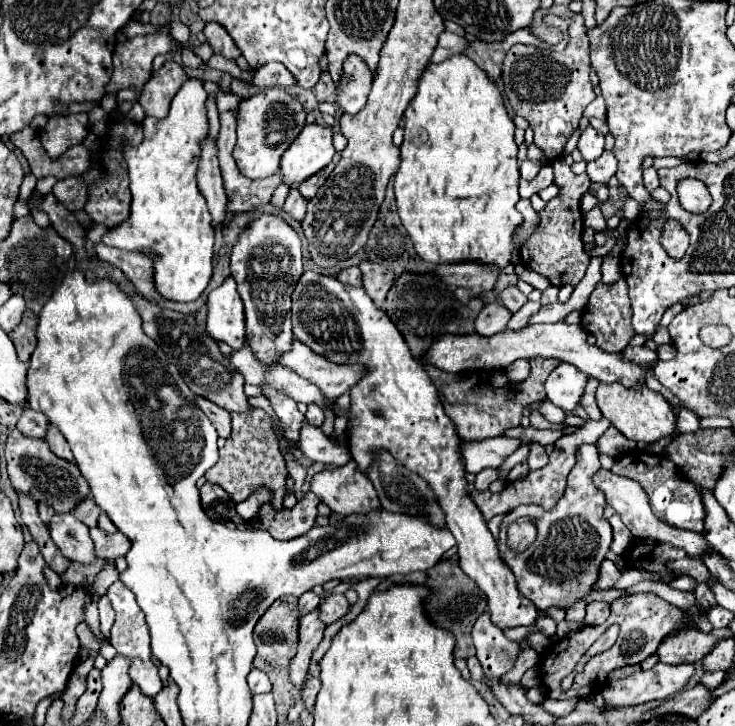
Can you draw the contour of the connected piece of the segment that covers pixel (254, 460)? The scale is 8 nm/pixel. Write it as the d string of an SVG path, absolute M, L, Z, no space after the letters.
M250 408L248 412L232 412L232 432L226 440L226 444L220 448L220 460L216 466L212 466L204 478L212 484L222 486L234 502L242 502L250 496L250 492L258 486L268 486L274 490L274 508L282 506L284 494L286 494L286 462L278 448L278 438L272 430L270 416L260 408Z

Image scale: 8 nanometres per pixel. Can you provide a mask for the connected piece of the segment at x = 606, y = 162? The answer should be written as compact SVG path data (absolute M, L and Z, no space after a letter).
M606 150L598 160L588 162L586 174L590 176L592 182L604 182L606 184L616 174L616 164L618 164L616 156Z

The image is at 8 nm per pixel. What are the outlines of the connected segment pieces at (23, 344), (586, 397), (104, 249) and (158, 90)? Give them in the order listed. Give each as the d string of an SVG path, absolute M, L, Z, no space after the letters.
M26 310L24 320L20 322L20 326L16 326L8 336L12 338L12 342L16 344L18 350L18 358L22 362L28 362L34 348L36 348L36 326L38 326L38 318Z
M588 378L588 384L586 384L586 388L584 388L584 394L582 394L582 398L580 398L580 404L582 404L582 408L586 410L586 414L588 414L588 418L590 420L600 420L602 416L600 416L600 410L598 410L598 406L596 406L596 388L598 388L598 380L596 378Z
M102 242L96 244L96 254L98 254L100 260L106 260L106 262L118 266L142 296L146 296L154 302L164 302L166 300L156 290L154 262L150 258L146 258L142 254L136 254L136 252L110 248L110 246L104 246Z
M166 60L158 72L152 74L148 84L144 84L142 94L140 94L140 106L146 110L146 116L154 118L164 118L168 114L170 102L182 82L188 80L188 74L184 68L174 62Z

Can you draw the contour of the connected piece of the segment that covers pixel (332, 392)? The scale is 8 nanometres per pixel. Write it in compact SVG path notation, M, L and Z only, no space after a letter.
M298 340L292 342L292 348L288 352L280 354L280 364L294 370L308 382L316 384L328 404L332 404L332 400L336 400L338 396L346 394L348 388L356 384L356 380L360 380L362 376L360 368L332 364L330 360L324 360L324 356L316 356L308 346L300 344Z

